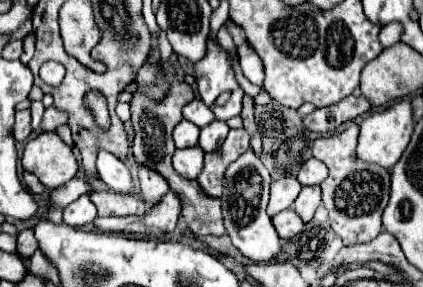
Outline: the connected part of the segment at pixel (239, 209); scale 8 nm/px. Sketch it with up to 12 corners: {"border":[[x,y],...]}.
{"border":[[253,150],[225,172],[233,246],[253,262],[281,252],[265,212],[269,172]]}

